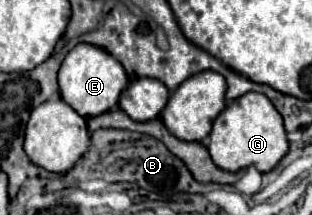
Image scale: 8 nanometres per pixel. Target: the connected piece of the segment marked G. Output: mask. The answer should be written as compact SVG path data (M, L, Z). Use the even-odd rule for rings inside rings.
M246 93L234 105L226 107L214 121L208 151L216 167L224 171L240 171L254 165L260 173L272 171L288 153L288 137L276 107L262 93Z

